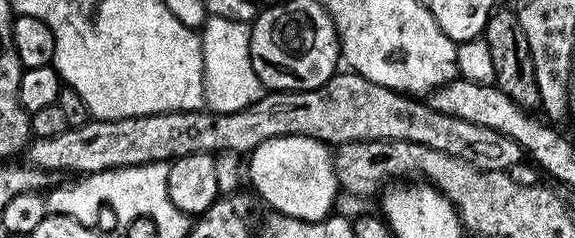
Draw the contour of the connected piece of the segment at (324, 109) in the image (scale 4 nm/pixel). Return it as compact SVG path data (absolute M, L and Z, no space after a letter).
M337 72L330 80L326 80L326 84L313 90L264 92L256 103L251 103L248 107L229 114L217 114L210 109L201 108L165 114L147 114L133 118L89 120L81 126L70 126L66 132L62 132L62 136L36 138L27 147L26 162L27 165L37 166L40 170L49 172L70 170L74 176L87 176L103 170L121 170L127 166L148 166L151 162L171 163L175 159L190 156L192 153L216 156L219 155L219 150L229 150L232 154L248 156L266 140L282 136L312 137L332 148L358 140L406 140L414 144L422 144L426 148L434 148L438 152L446 152L446 156L466 160L466 164L474 164L474 168L483 170L506 172L514 164L522 161L519 144L510 140L510 136L502 132L494 132L494 128L482 128L482 124L470 124L470 120L458 120L454 116L446 116L419 97L401 94L400 91L391 90L382 84L374 84L363 78L361 74Z

